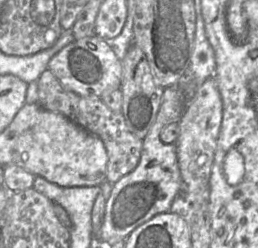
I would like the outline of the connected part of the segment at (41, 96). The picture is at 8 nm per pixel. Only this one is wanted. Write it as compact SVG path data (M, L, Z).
M49 69L41 74L37 84L37 103L41 107L64 115L103 141L108 155L106 181L114 184L137 167L143 149L143 139L132 133L122 111L112 111L101 98L83 97L65 88Z

